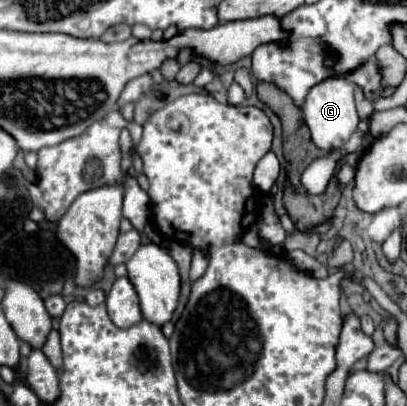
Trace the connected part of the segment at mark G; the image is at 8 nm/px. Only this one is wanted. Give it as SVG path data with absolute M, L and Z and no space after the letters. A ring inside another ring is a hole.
M342 77L326 79L314 85L306 97L302 111L304 111L304 121L312 133L312 141L324 151L342 147L342 143L356 131L358 121L360 121L354 107L354 85Z

